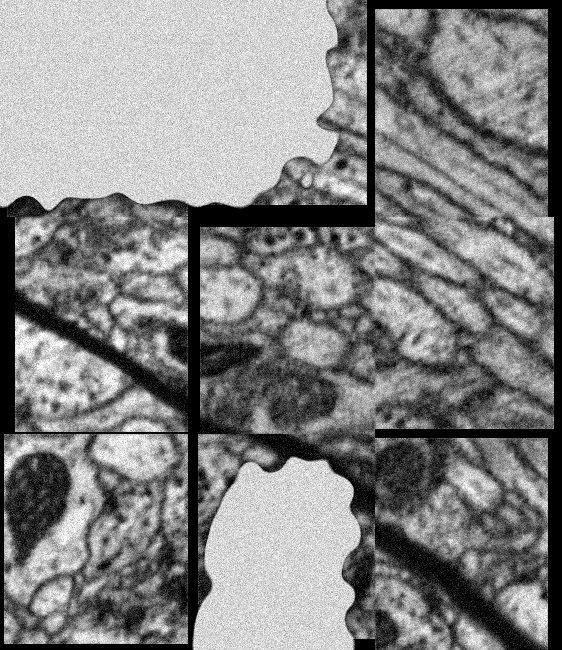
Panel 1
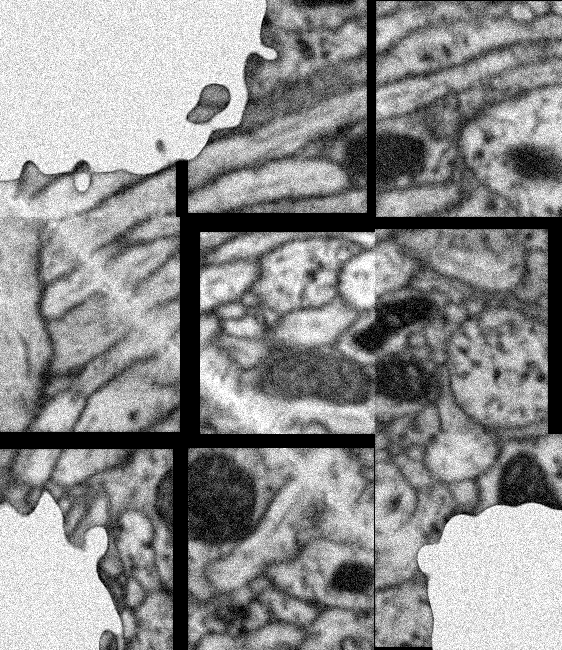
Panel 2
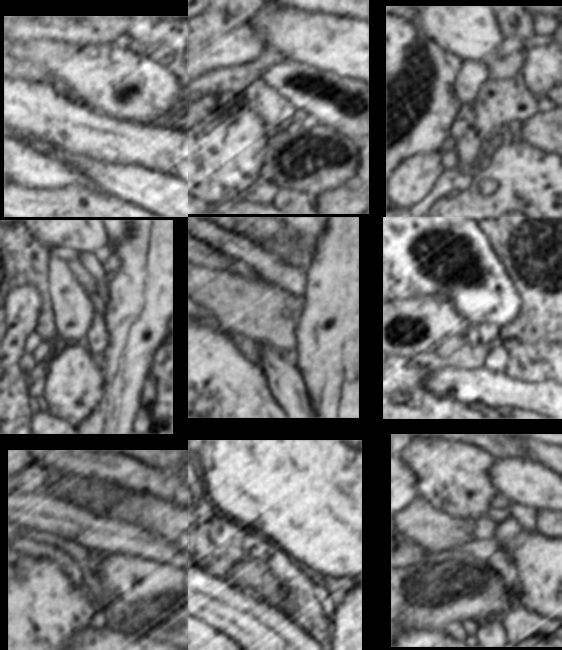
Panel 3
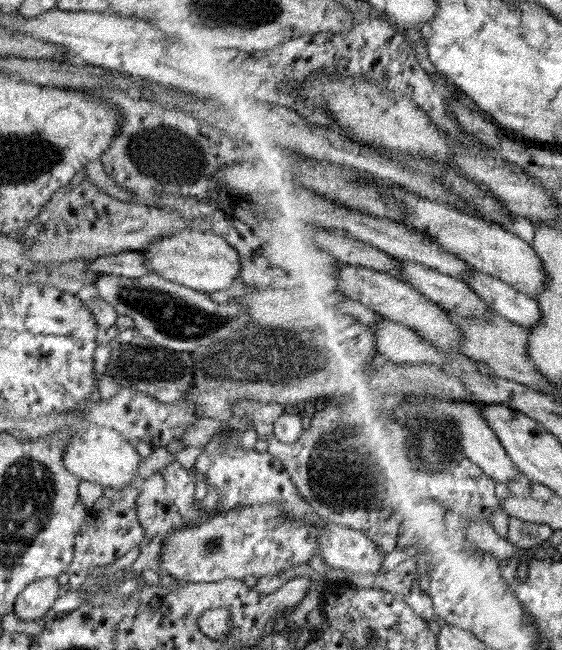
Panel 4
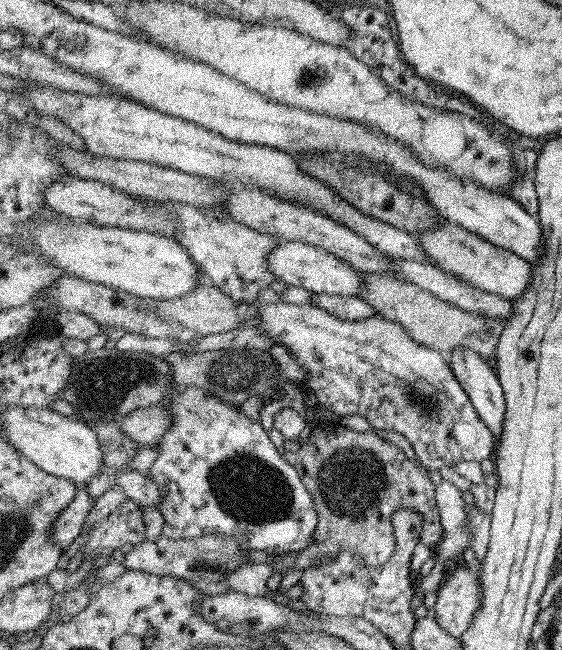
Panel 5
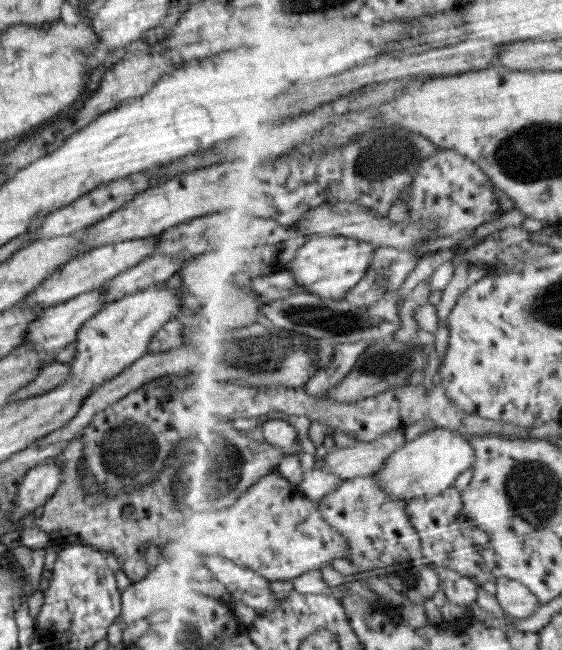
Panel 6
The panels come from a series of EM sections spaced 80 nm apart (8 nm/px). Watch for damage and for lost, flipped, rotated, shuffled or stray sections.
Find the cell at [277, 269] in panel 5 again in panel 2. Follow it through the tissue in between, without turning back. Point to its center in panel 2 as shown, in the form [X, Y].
[218, 285]

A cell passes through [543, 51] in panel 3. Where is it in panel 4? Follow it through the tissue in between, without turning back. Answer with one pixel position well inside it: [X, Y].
[165, 505]

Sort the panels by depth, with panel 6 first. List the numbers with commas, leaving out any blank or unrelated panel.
6, 1, 4, 2, 3, 5

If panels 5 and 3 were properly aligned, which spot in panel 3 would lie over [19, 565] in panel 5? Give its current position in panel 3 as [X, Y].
[404, 138]

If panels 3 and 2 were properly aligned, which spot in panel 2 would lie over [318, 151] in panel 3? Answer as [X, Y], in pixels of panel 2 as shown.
[403, 378]

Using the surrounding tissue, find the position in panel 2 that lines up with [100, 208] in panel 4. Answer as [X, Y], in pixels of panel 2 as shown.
[452, 211]

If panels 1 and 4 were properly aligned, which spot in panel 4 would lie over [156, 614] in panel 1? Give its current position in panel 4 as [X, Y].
[139, 626]

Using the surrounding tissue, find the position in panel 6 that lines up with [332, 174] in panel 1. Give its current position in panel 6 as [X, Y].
[218, 193]

